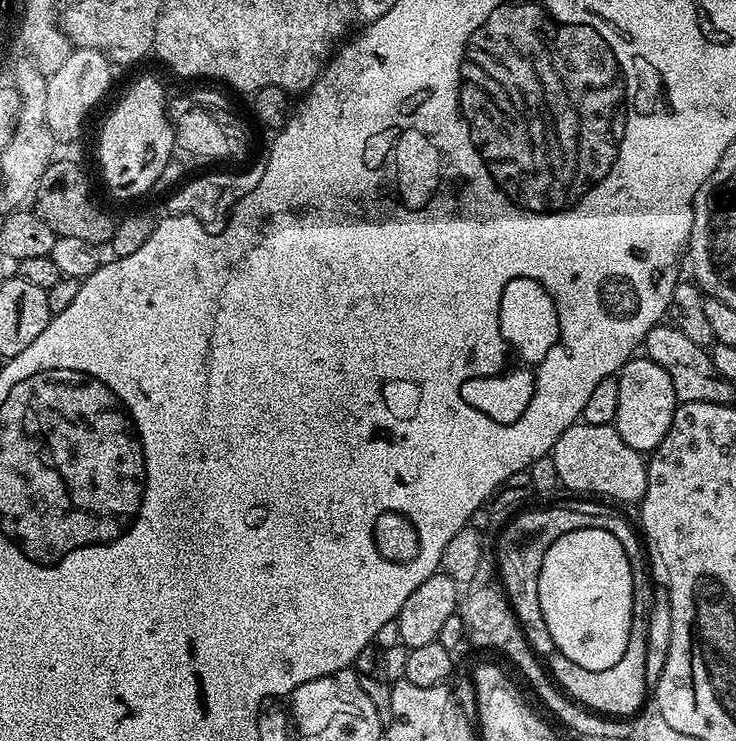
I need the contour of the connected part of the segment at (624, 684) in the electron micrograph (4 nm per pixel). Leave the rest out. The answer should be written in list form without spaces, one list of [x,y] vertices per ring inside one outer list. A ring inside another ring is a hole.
[[[632,596],[630,637],[626,651],[607,670],[590,671],[584,666],[563,661],[562,668],[554,676],[557,685],[581,707],[599,715],[613,718],[628,718],[635,715],[646,696],[646,668],[648,666],[648,632],[650,630],[650,610],[654,606],[654,596]]]

